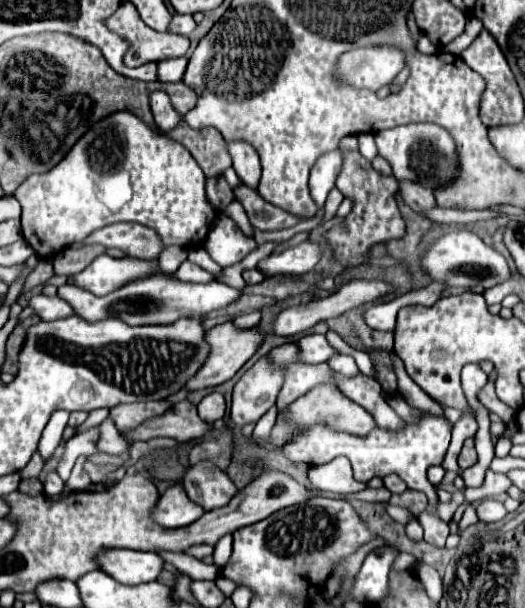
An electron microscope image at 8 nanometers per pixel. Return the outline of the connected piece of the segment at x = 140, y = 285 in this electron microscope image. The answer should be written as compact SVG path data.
M154 275L148 279L132 281L110 295L96 297L88 291L82 291L74 285L62 285L58 287L58 297L70 303L74 313L84 317L86 321L102 321L106 317L118 317L128 325L168 325L174 323L182 317L196 317L200 319L202 315L226 307L228 303L240 299L242 291L234 289L222 281L212 281L212 283L182 283L176 281L170 275Z

